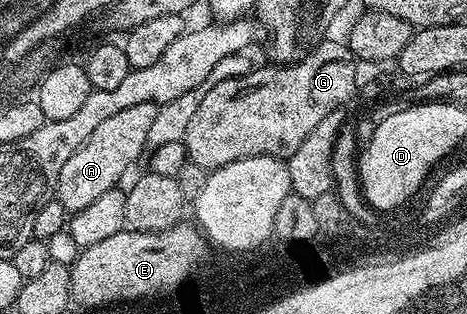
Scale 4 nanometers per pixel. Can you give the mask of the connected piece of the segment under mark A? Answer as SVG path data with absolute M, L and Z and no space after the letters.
M139 102L139 106L127 106L127 110L119 110L119 114L106 118L92 132L91 138L87 138L87 142L83 142L83 146L79 146L79 150L75 150L75 154L71 154L71 158L67 158L67 162L63 162L63 170L59 170L59 182L57 183L55 198L65 207L66 213L72 214L83 210L83 206L91 206L91 202L96 202L101 195L107 194L107 190L116 188L122 183L121 175L141 155L146 155L147 134L151 130L151 122L155 122L157 110L158 105L147 102Z

